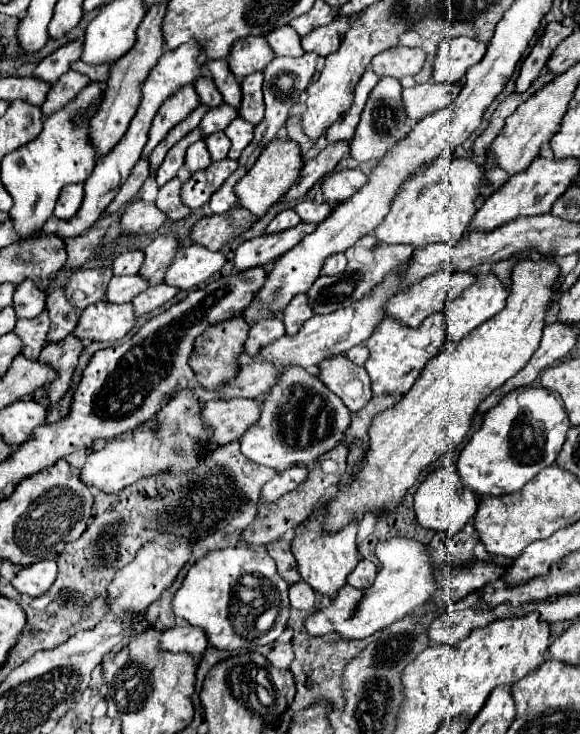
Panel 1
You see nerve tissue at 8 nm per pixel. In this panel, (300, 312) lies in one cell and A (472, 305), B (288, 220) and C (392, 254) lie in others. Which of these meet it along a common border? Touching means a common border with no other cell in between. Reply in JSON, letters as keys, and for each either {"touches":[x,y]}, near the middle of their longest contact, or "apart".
{"A":"apart","B":"apart","C":{"touches":[308,304]}}

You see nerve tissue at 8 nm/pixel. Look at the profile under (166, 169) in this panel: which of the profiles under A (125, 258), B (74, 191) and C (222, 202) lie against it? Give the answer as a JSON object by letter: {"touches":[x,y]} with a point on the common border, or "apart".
{"A":"apart","B":"apart","C":"apart"}

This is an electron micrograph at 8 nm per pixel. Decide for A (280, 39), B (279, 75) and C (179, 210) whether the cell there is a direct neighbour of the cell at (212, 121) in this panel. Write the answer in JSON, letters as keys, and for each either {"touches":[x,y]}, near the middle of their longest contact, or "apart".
{"A":"apart","B":"apart","C":"apart"}

